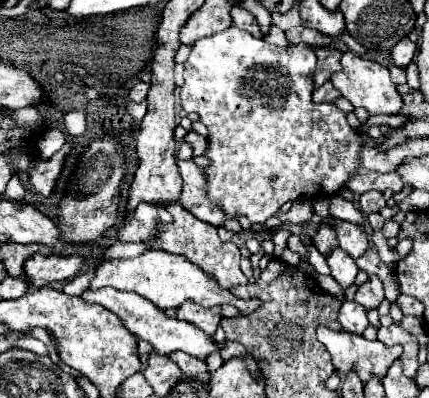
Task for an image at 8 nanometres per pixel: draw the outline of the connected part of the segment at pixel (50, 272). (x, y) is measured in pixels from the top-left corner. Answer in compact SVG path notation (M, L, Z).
M72 252L72 254L68 254L68 258L60 258L56 254L52 254L52 256L34 254L24 264L24 274L36 288L42 288L52 282L70 280L70 278L78 276L82 272L84 264L86 264L86 258L82 252Z

